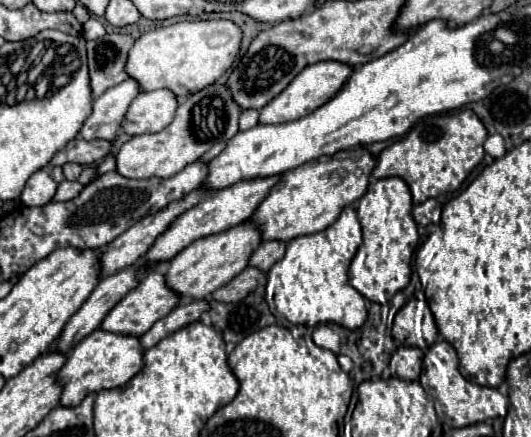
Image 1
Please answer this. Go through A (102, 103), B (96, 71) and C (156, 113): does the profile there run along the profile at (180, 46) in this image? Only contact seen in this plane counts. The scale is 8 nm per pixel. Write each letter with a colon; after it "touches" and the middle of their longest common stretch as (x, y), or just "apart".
A: touches (138, 82)
B: touches (127, 58)
C: touches (162, 88)

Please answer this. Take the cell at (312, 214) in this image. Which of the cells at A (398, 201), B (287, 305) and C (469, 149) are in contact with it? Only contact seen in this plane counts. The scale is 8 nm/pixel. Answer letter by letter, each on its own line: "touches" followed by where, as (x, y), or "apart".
A: touches (364, 192)
B: touches (323, 229)
C: touches (374, 167)

